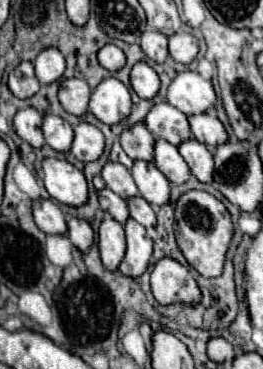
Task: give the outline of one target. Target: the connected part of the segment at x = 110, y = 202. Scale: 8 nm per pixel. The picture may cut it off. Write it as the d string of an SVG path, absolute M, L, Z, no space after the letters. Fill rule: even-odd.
M101 189L97 191L97 199L103 211L107 211L115 221L125 223L129 217L129 209L127 209L127 201L123 197L119 197L117 193L113 193L111 189Z

